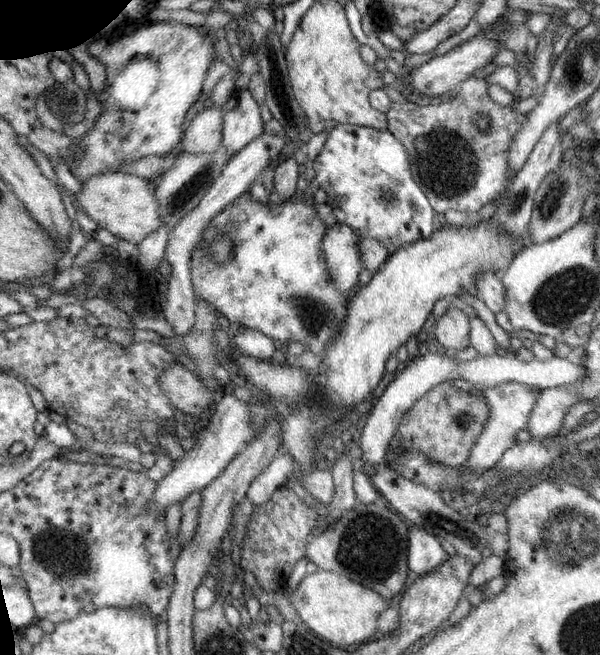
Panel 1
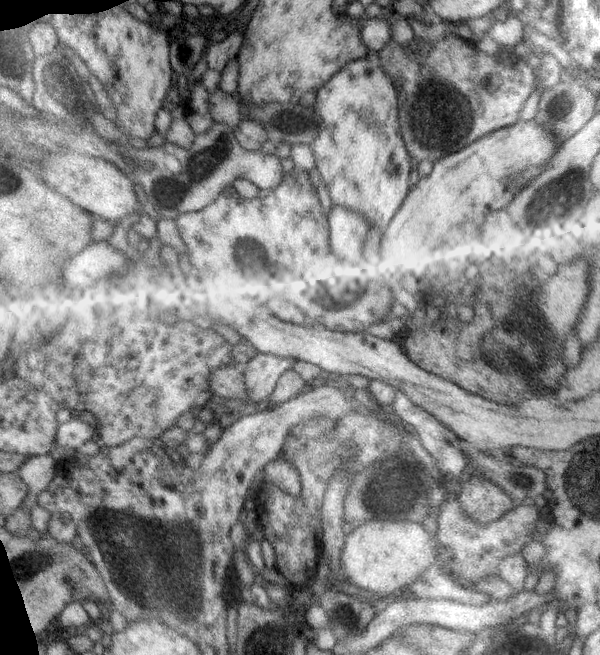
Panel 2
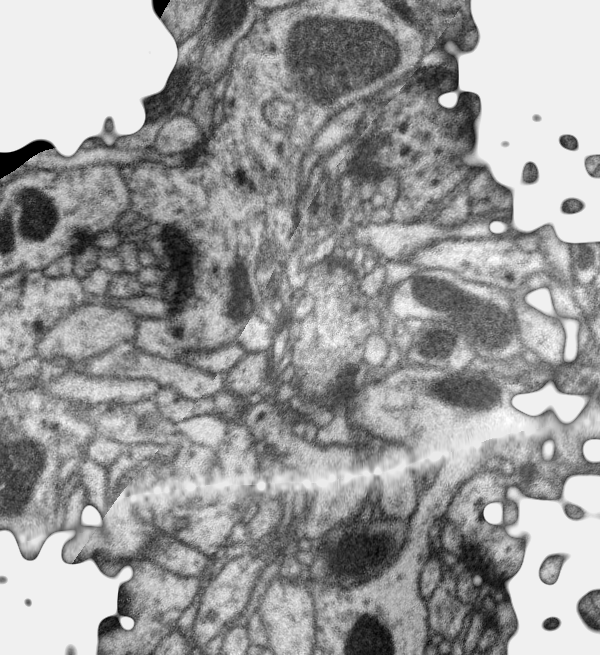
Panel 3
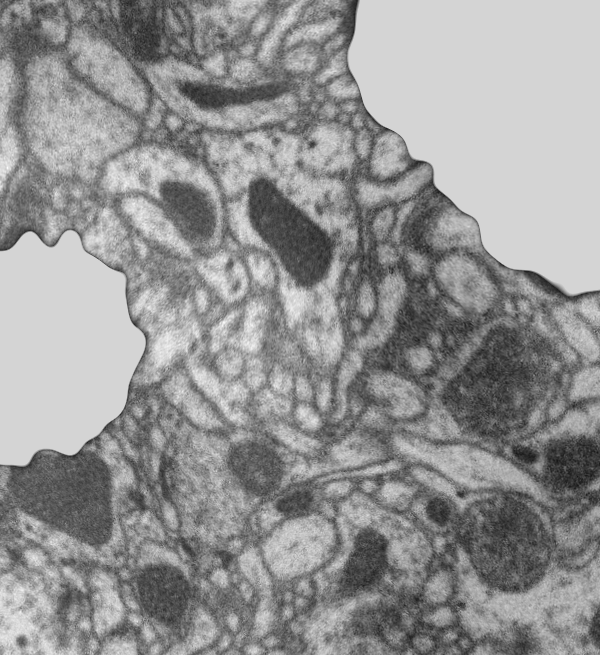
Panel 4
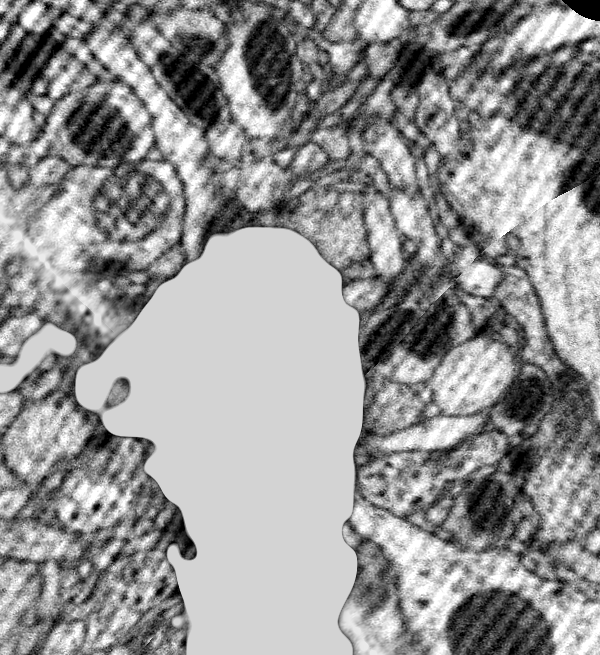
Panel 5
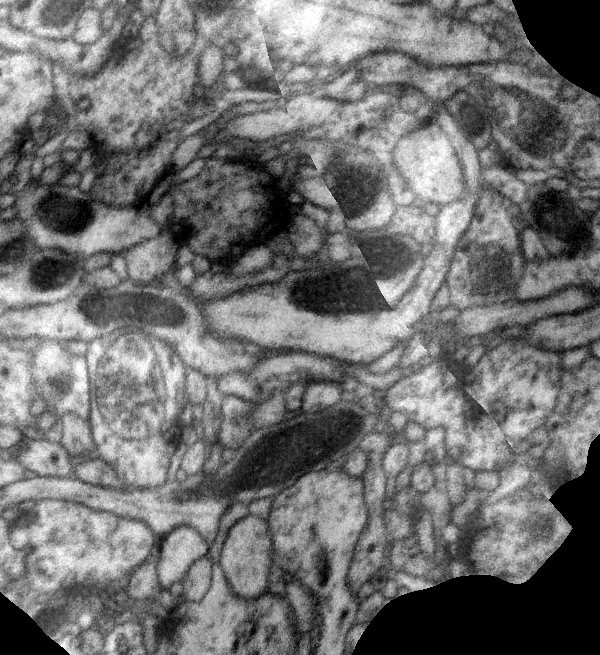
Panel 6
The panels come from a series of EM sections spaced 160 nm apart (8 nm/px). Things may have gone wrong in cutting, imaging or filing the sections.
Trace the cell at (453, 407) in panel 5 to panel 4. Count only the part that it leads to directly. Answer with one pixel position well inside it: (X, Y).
(299, 546)

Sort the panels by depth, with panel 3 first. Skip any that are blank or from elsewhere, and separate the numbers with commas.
3, 6, 5, 1, 2, 4

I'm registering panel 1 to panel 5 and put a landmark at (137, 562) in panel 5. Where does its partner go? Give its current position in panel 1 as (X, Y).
(65, 346)

